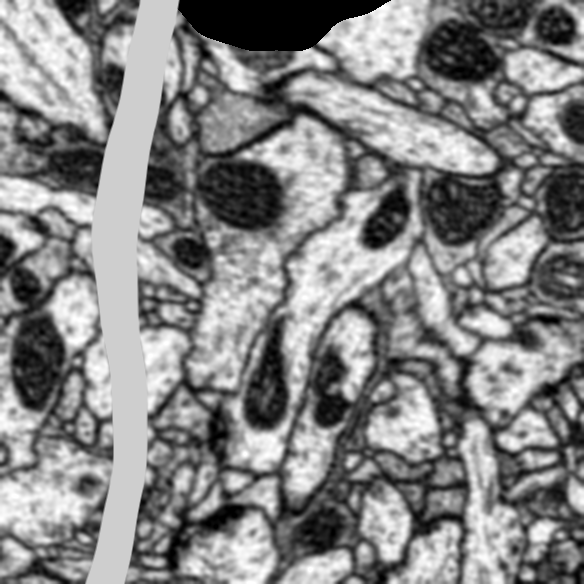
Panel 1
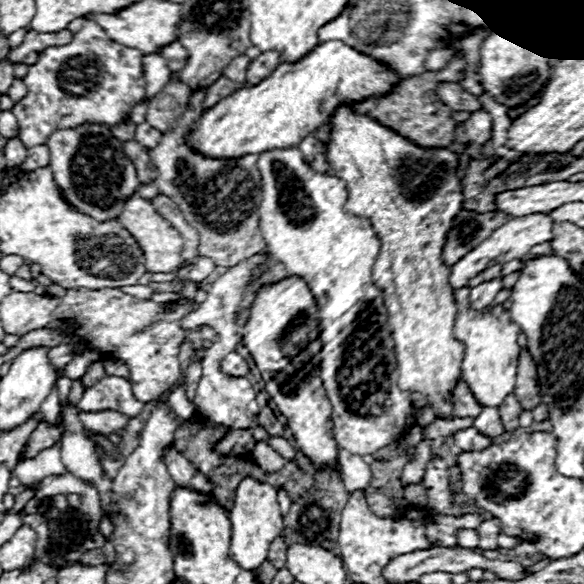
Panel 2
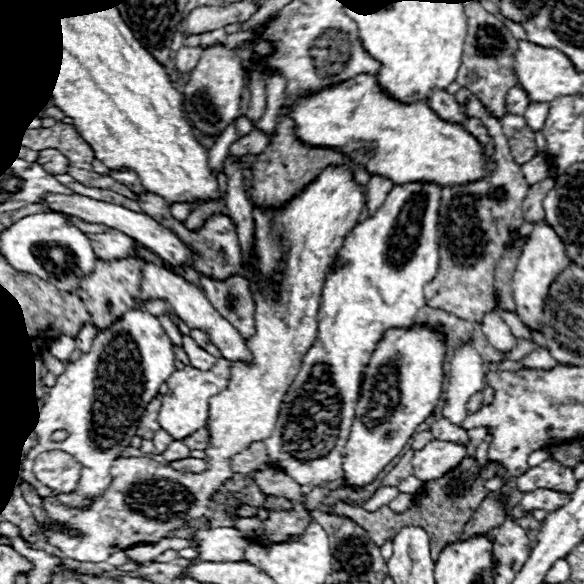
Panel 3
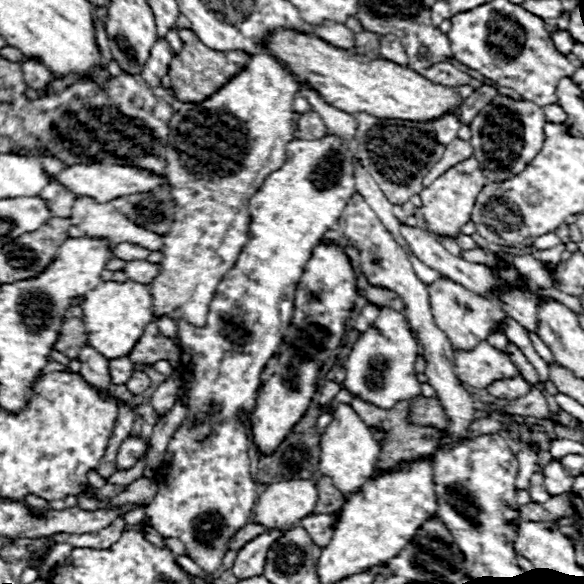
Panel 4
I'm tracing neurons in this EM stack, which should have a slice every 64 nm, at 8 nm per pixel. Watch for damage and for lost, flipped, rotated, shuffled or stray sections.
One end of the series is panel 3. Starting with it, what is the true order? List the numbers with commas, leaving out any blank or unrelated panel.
3, 2, 1, 4

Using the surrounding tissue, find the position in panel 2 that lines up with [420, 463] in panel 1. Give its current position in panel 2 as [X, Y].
[214, 442]

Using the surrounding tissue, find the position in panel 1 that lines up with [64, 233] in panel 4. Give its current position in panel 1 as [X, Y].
[70, 261]

